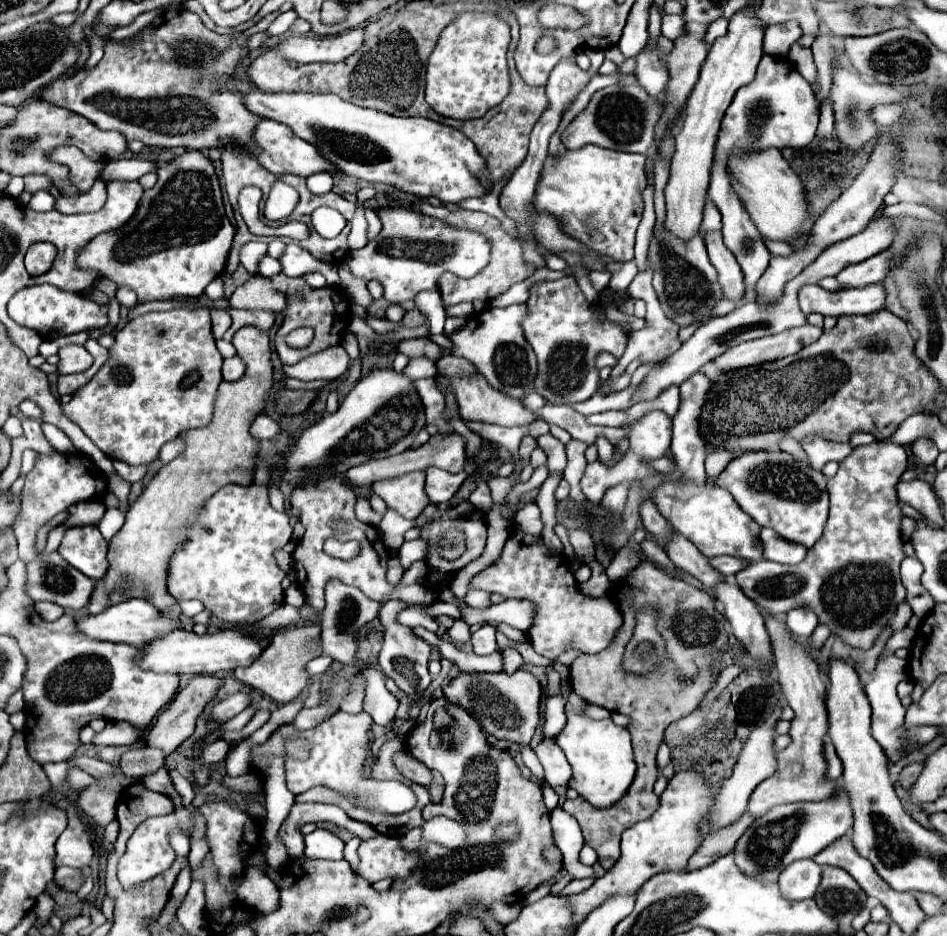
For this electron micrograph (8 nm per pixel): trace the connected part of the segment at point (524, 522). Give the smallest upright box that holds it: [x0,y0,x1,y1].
[515,502,543,536]

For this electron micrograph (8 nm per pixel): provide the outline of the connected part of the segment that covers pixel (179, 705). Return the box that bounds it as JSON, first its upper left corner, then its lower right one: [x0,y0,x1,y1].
[145,676,223,758]

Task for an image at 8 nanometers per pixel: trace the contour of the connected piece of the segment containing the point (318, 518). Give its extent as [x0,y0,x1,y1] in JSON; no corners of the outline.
[291,480,437,612]

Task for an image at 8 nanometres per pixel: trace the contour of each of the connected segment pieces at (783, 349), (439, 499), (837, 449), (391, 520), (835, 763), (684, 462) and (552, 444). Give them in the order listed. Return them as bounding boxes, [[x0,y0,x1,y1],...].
[[713,324,823,372],[425,460,475,504],[803,436,853,472],[377,508,415,552],[823,742,843,780],[671,372,711,482],[537,434,565,472]]

